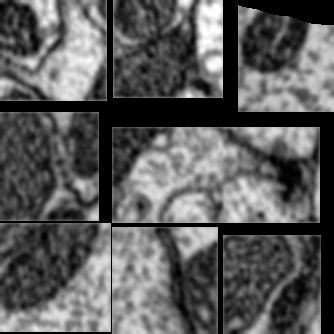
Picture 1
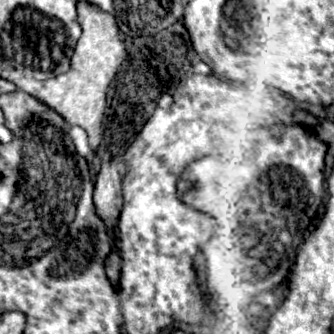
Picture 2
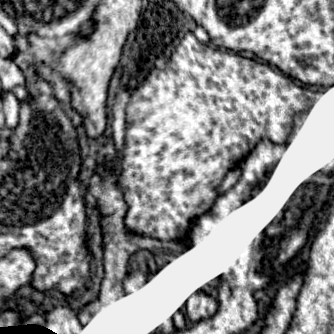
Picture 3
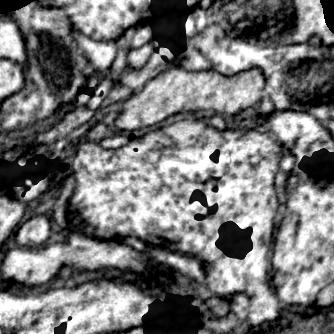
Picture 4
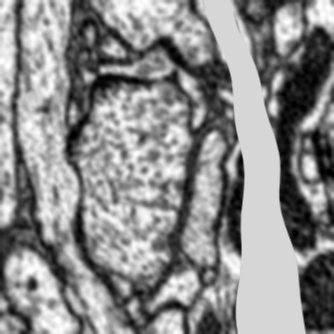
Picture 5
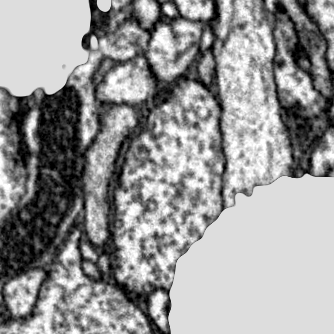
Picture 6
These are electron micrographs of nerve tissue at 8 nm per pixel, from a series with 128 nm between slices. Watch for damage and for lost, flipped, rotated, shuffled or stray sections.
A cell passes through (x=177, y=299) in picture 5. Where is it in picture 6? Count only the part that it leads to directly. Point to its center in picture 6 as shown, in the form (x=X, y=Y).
(x=132, y=82)

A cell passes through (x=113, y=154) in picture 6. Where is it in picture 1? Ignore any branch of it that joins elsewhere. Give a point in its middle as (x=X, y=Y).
(x=67, y=77)

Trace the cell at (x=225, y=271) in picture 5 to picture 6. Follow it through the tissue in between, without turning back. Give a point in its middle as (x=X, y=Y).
(x=64, y=122)

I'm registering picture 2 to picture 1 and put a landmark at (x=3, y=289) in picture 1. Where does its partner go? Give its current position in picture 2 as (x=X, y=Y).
(x=29, y=274)

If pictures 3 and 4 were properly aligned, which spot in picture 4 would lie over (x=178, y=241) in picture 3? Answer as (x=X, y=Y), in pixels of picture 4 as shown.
(x=66, y=225)

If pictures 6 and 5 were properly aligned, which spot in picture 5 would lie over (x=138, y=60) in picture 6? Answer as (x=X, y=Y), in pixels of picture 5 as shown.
(x=197, y=294)

